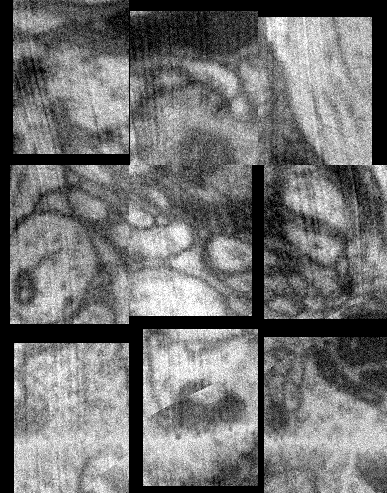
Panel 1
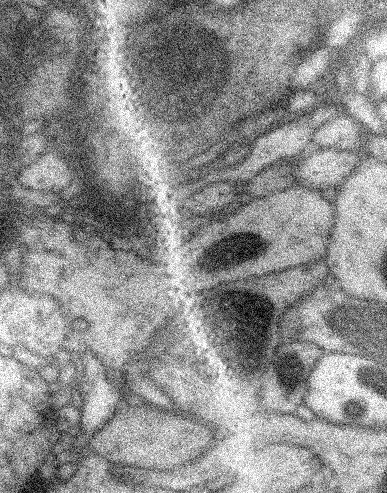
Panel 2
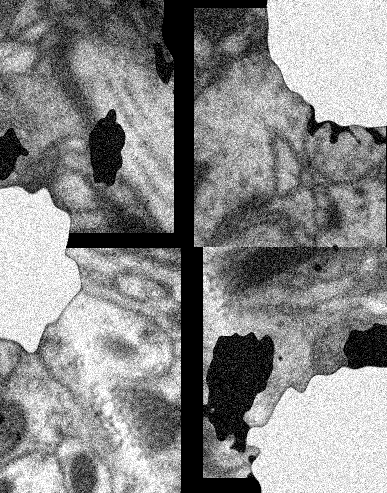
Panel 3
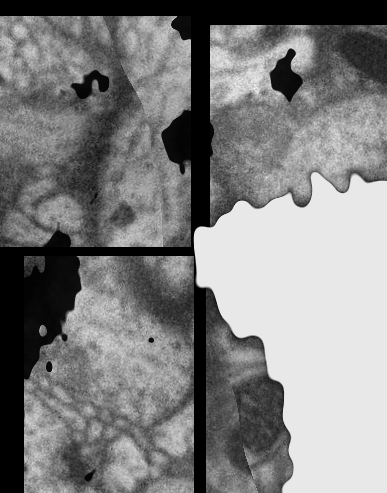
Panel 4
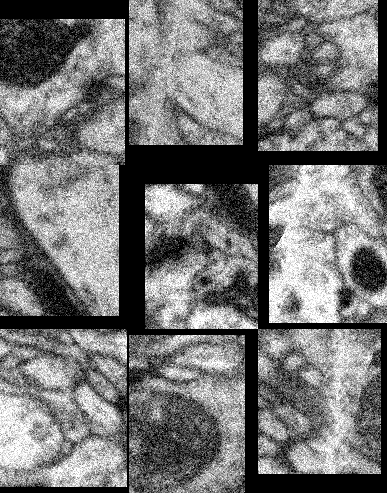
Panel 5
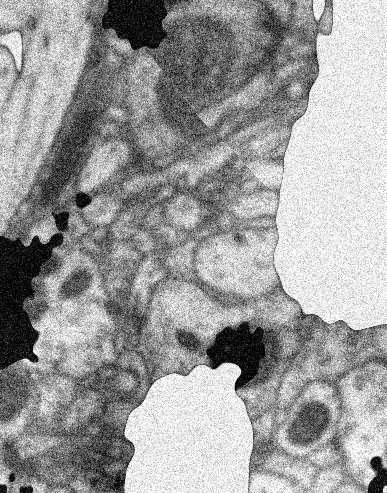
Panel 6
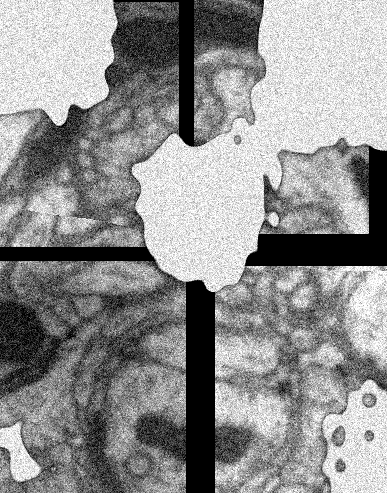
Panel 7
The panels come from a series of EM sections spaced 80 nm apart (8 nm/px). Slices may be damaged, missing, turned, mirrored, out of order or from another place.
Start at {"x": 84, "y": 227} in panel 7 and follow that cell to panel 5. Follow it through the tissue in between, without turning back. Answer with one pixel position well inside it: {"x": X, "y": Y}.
{"x": 13, "y": 293}

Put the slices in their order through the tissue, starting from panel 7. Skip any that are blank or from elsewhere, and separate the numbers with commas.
7, 1, 6, 5, 3, 2, 4

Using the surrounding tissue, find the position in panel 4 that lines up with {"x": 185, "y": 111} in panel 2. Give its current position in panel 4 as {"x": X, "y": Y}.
{"x": 243, "y": 178}

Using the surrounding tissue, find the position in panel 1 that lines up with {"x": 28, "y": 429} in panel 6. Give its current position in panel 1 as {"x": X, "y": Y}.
{"x": 363, "y": 491}

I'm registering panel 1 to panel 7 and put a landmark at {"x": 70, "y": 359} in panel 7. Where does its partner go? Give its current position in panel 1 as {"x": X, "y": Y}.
{"x": 305, "y": 369}

